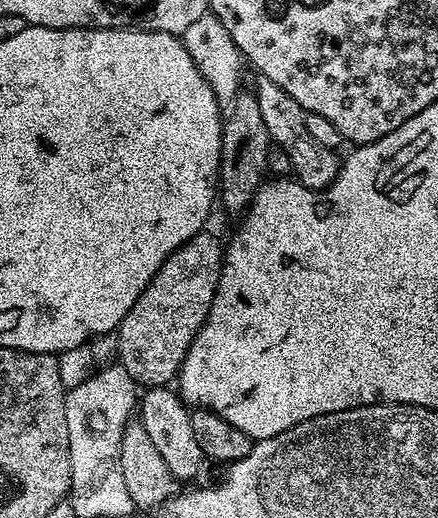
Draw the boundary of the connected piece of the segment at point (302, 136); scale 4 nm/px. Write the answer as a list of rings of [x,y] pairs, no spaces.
[[[264,79],[258,82],[255,86],[257,102],[259,112],[263,115],[263,123],[267,123],[270,142],[280,152],[289,156],[293,168],[292,176],[296,180],[309,189],[326,189],[336,179],[337,172],[341,170],[338,154],[320,143],[315,143],[315,139],[311,139],[305,122],[305,110],[299,107],[299,103],[295,103],[295,99],[291,99],[291,95],[287,95],[287,91],[283,91],[283,87]]]

